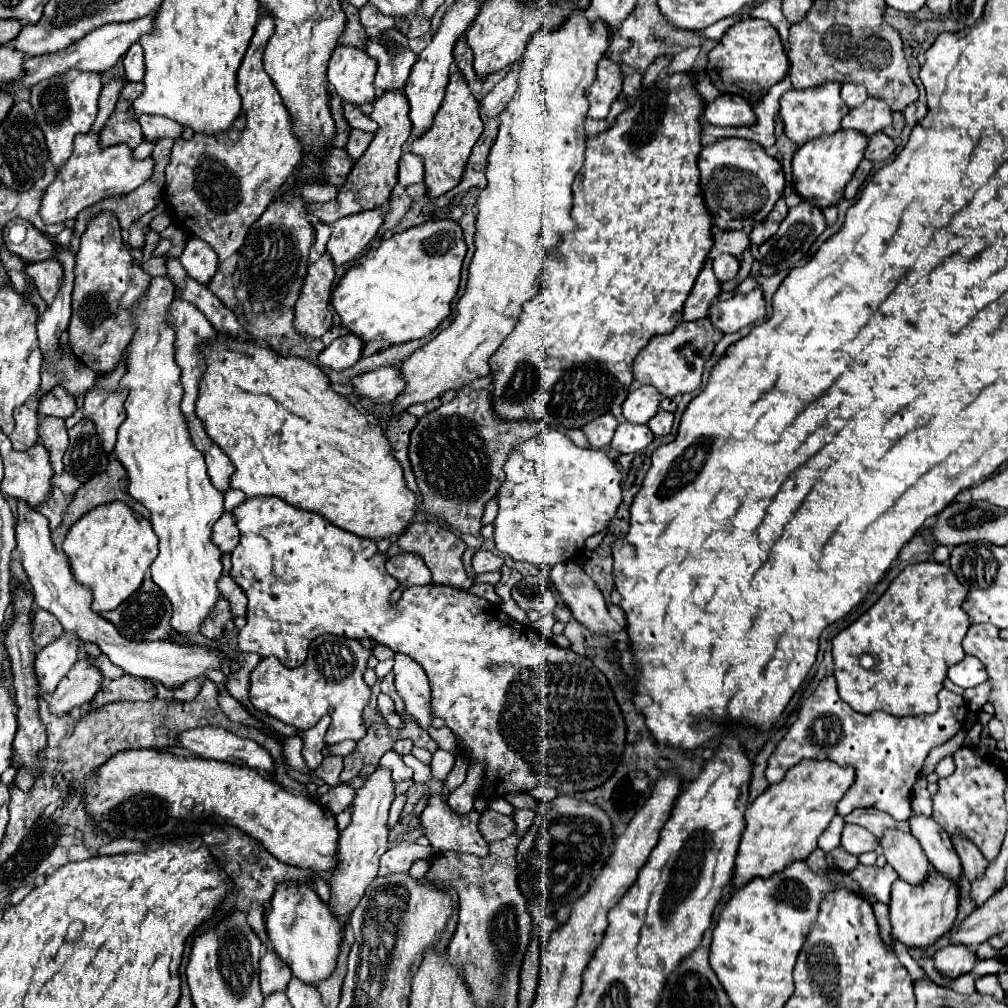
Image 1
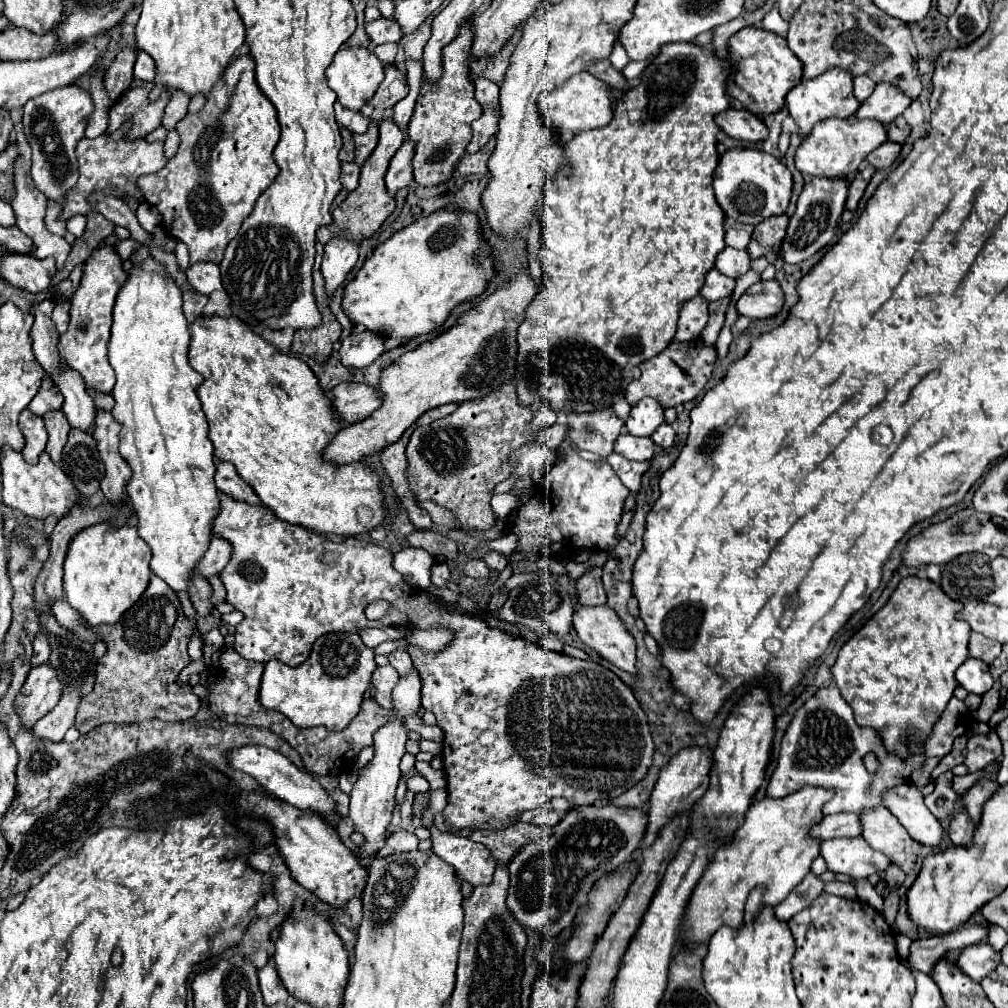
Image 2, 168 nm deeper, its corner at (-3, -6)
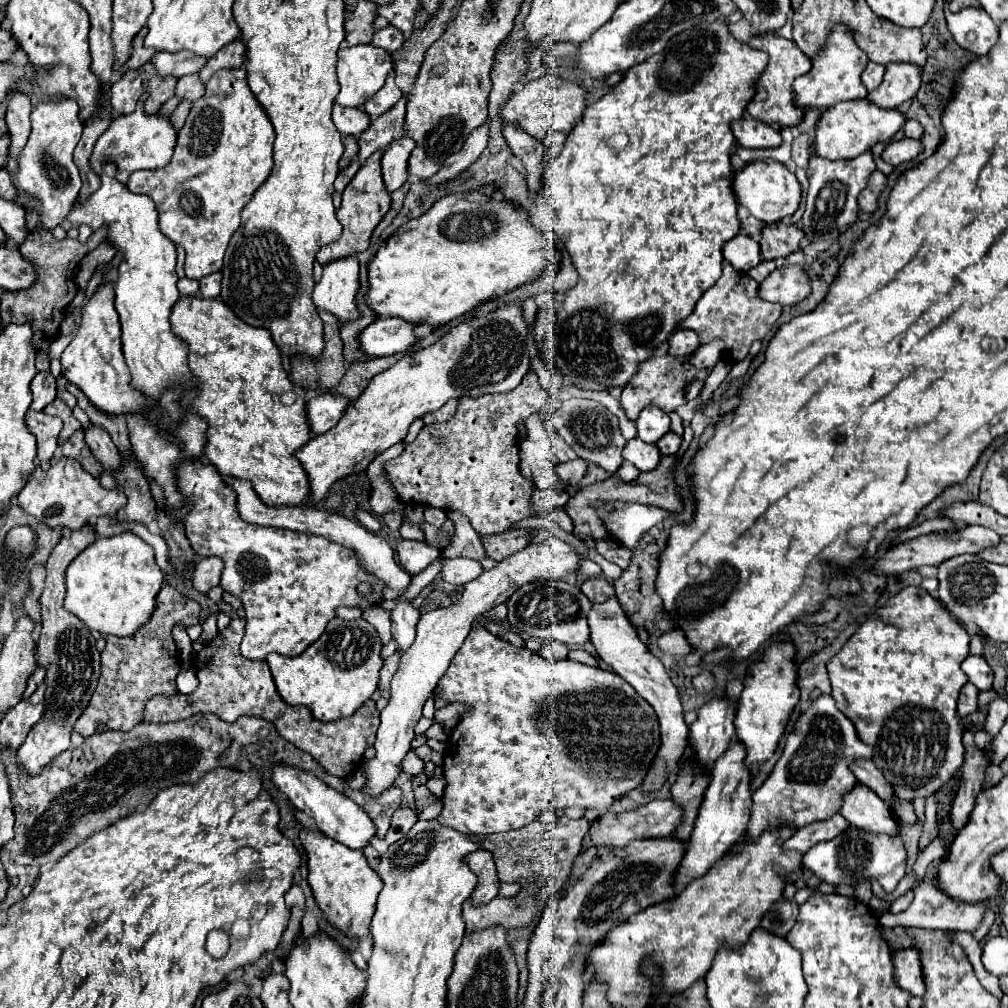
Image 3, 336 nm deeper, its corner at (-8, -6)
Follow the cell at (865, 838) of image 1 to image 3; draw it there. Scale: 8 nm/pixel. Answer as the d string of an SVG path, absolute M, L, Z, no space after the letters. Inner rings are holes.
M848 826L846 832L842 832L834 840L812 846L802 858L802 868L810 870L818 880L826 884L836 886L840 882L852 884L868 880L868 882L880 882L880 886L886 892L894 892L898 882L906 874L906 862L908 862L908 852L900 832L896 832L896 836L876 836L872 832Z

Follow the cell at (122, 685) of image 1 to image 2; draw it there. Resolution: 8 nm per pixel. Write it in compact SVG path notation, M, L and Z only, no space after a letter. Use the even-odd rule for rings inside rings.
M151 576L143 596L117 624L95 627L86 621L85 624L105 638L107 654L97 662L95 686L81 700L77 710L75 728L81 734L107 722L125 724L149 718L183 722L197 714L201 700L193 694L191 686L175 684L177 674L191 662L187 646L193 634L193 622L183 614L177 594L171 592L163 580Z

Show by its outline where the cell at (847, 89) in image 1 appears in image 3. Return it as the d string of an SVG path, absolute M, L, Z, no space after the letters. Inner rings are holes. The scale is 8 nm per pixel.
M870 62L862 74L862 82L866 86L868 92L872 92L880 82L882 82L882 76L884 76L884 66L882 64L874 64Z

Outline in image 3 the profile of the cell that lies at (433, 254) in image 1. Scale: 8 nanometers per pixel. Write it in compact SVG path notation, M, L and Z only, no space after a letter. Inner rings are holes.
M482 192L448 194L440 198L426 214L408 220L404 226L398 228L396 234L388 238L388 242L376 252L374 260L368 266L368 278L370 278L370 290L366 294L368 306L378 316L388 316L388 318L378 318L360 334L362 350L368 356L376 358L376 356L392 356L398 352L406 352L418 340L414 334L416 324L432 324L432 326L446 324L470 312L472 308L476 308L486 300L500 298L522 284L534 282L544 268L560 264L562 258L560 250L554 250L550 246L550 240L540 230L534 228L528 212L522 206L510 206L510 204L512 202L494 200Z

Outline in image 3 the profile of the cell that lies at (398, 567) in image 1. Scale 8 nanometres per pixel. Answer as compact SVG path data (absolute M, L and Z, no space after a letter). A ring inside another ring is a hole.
M400 540L396 546L400 566L410 572L418 574L430 564L430 546L418 540Z

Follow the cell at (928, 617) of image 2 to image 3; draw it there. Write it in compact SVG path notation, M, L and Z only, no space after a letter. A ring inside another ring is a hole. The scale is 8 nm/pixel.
M908 586L868 618L826 664L832 682L830 694L840 706L840 712L852 720L860 740L876 748L872 762L884 772L898 798L914 800L932 796L964 762L964 730L960 728L956 702L962 686L968 682L960 670L962 660L968 656L968 642L968 632L952 620L950 612L938 600L922 588Z

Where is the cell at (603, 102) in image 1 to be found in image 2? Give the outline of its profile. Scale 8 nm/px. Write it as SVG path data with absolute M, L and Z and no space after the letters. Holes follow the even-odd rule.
M579 72L579 74L575 74L575 76L571 76L571 78L569 78L569 80L567 80L567 82L565 82L565 84L561 86L561 88L555 88L555 90L551 90L551 92L545 92L545 94L543 94L541 98L539 98L539 108L541 108L541 114L543 114L543 118L545 118L545 124L547 124L547 126L549 126L551 130L557 133L557 135L559 136L559 141L560 141L560 136L568 135L571 132L573 132L576 135L577 133L583 130L595 130L595 128L603 128L605 124L609 124L609 122L611 122L611 118L613 118L613 104L615 104L615 102L611 100L611 96L609 96L609 94L611 94L611 88L609 88L609 84L607 84L607 82L603 82L603 80L599 80L599 78L595 78L595 76L593 76L593 74L589 74L589 72Z

